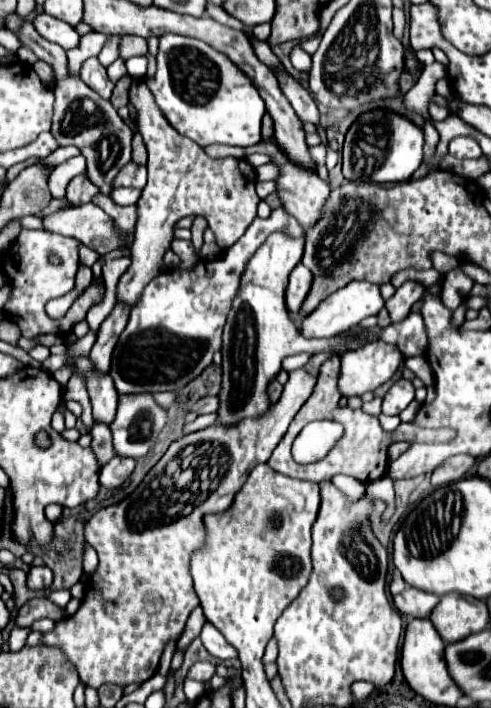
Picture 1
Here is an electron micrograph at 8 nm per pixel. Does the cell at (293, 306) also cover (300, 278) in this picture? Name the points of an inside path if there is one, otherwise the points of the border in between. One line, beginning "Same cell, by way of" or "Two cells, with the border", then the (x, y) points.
Same cell, by way of (302, 291)

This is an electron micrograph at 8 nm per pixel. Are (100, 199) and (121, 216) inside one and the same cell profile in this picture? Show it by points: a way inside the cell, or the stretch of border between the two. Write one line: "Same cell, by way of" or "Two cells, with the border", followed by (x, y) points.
Same cell, by way of (112, 211)

